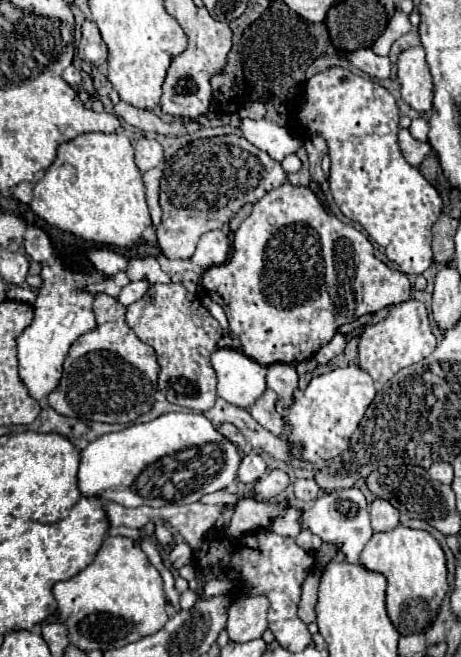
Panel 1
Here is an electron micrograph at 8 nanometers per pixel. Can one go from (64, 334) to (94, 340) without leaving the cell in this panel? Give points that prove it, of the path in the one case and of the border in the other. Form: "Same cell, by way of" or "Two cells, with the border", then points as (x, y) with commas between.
Two cells, with the border (46, 402), (47, 397), (54, 392), (62, 379), (64, 360), (68, 355), (70, 346), (82, 334), (96, 327), (93, 311), (95, 295)

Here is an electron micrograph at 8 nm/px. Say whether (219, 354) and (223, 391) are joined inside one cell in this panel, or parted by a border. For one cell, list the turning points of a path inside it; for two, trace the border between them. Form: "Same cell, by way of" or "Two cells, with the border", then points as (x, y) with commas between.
Same cell, by way of (234, 376)

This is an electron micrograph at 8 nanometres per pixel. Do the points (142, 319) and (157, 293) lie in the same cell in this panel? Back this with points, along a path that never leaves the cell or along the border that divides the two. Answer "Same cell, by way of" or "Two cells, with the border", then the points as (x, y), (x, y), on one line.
Same cell, by way of (157, 310)

